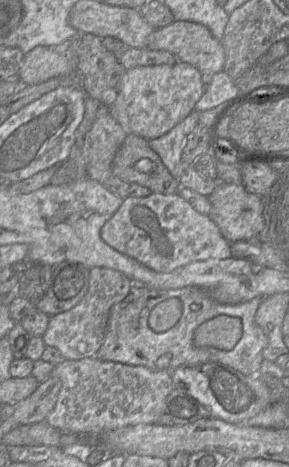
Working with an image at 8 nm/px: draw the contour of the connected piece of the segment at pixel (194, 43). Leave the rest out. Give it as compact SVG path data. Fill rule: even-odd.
M174 21L168 26L155 29L148 37L146 48L170 52L179 61L189 63L200 71L217 73L224 69L225 50L222 41L216 39L206 26L199 23Z

